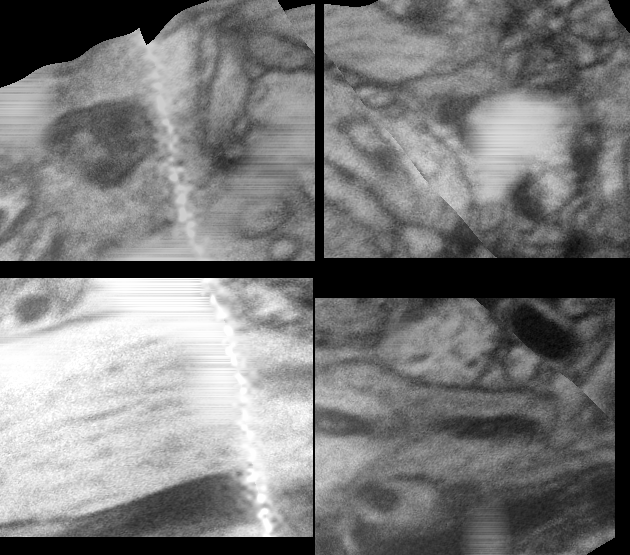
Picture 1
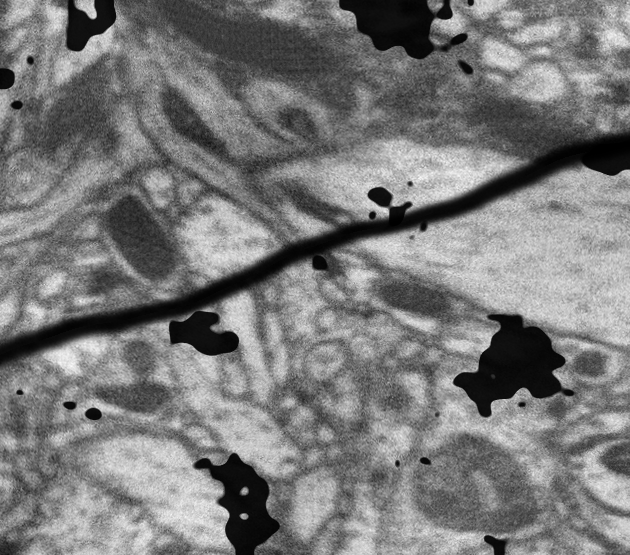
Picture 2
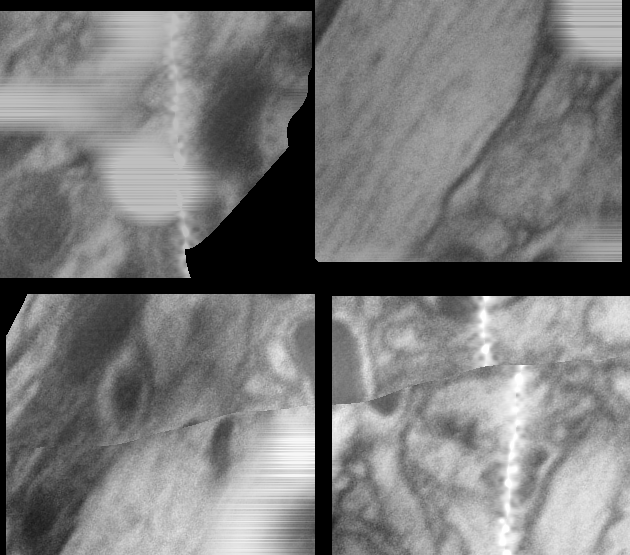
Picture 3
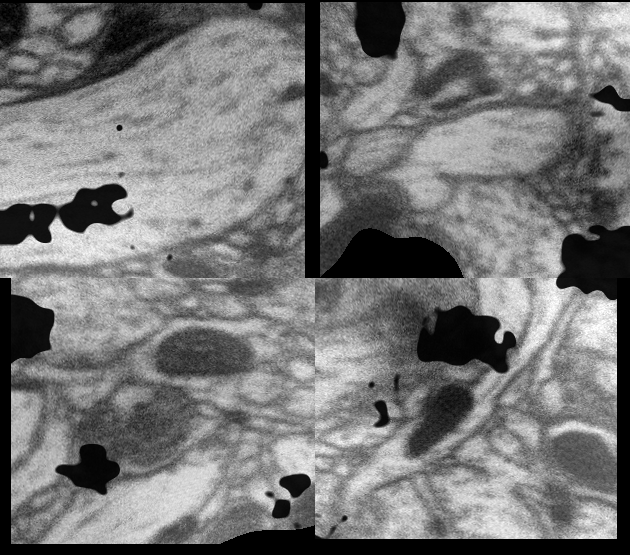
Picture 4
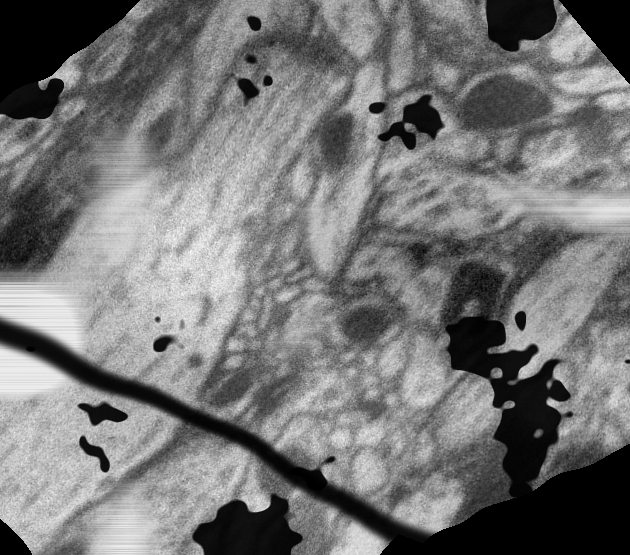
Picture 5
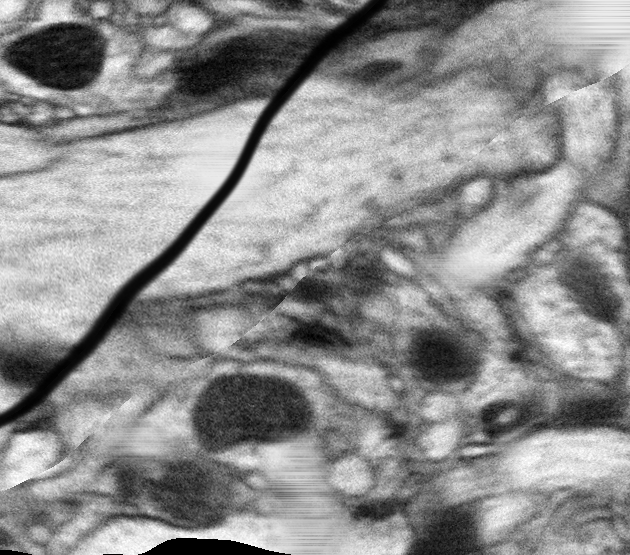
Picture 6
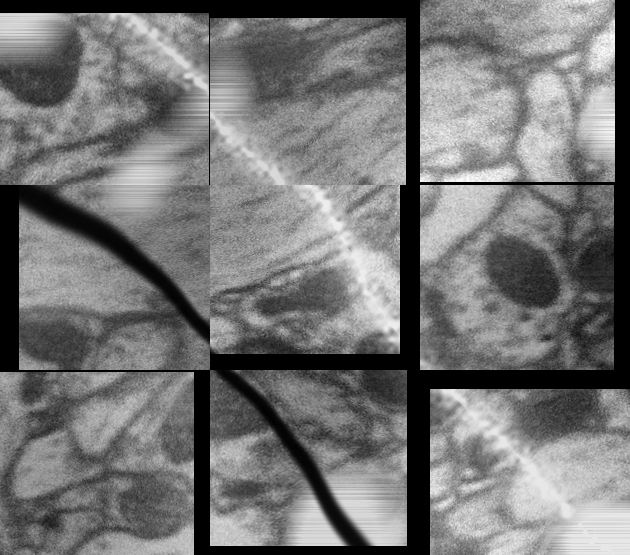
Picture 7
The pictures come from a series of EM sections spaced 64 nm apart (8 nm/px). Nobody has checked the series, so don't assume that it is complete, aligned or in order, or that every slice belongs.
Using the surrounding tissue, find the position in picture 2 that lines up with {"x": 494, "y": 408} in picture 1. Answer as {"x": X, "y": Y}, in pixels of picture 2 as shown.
{"x": 191, "y": 150}

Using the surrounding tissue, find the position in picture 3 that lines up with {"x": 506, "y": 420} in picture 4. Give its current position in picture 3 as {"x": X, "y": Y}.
{"x": 386, "y": 318}

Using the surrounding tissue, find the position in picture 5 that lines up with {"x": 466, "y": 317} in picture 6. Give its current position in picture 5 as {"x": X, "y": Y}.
{"x": 356, "y": 278}

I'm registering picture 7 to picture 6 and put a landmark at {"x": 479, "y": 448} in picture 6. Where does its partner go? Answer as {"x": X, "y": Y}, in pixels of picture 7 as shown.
{"x": 473, "y": 485}

